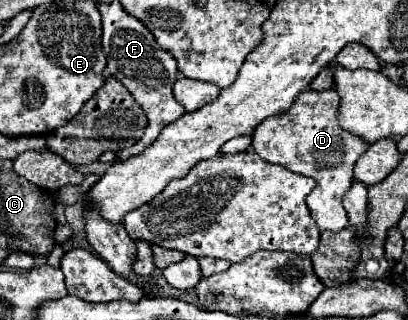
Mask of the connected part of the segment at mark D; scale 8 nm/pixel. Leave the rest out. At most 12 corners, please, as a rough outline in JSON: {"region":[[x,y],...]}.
{"region":[[305,90],[261,122],[253,150],[317,182],[321,232],[349,224],[343,196],[369,148],[337,122],[339,94]]}

